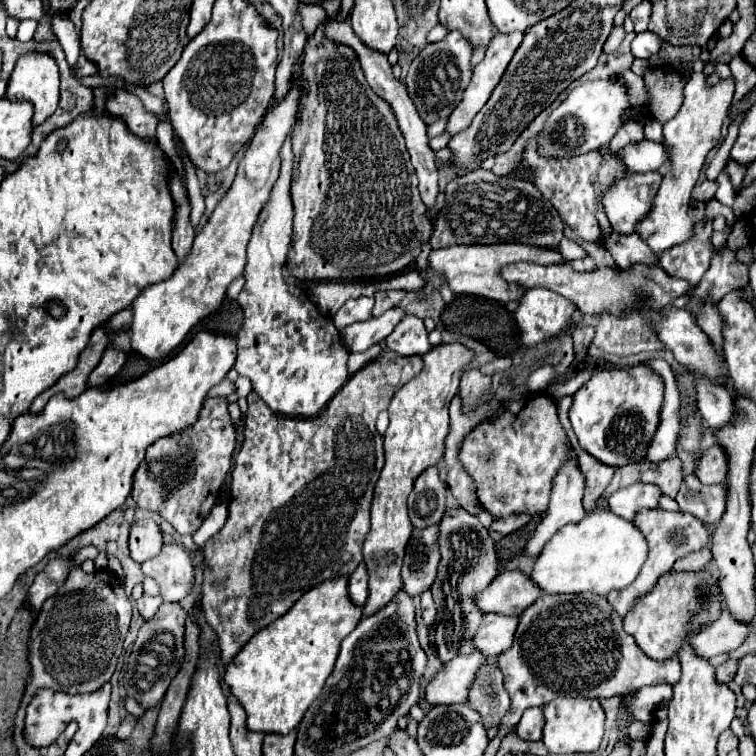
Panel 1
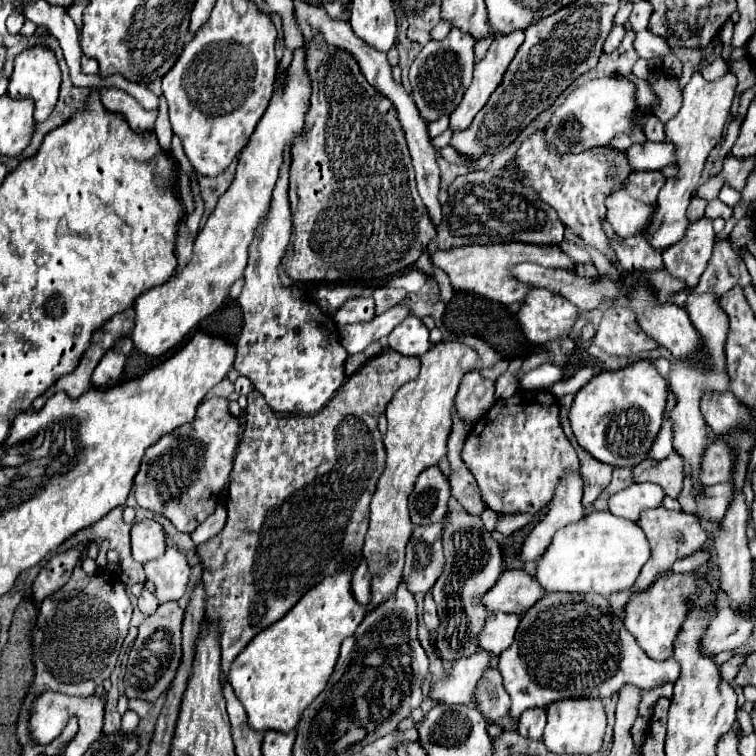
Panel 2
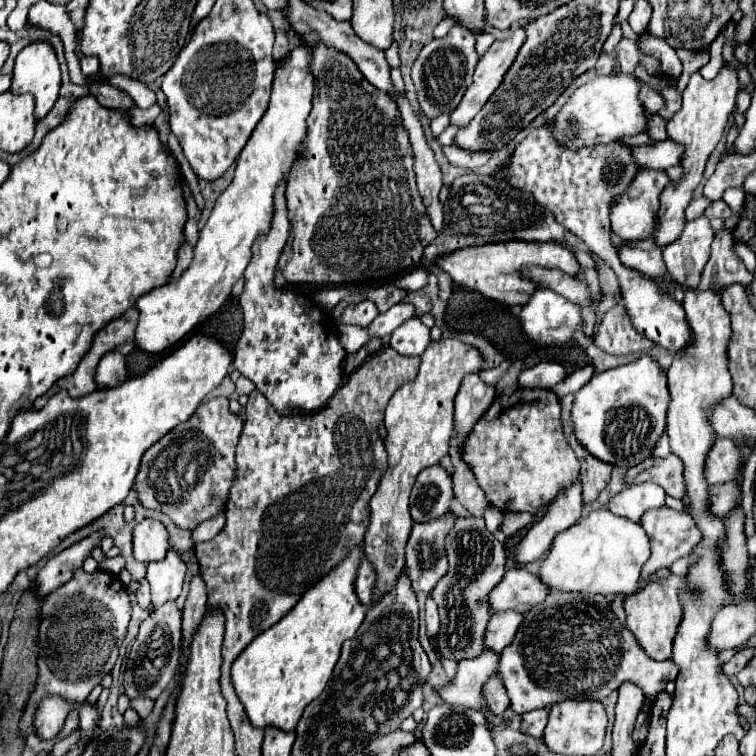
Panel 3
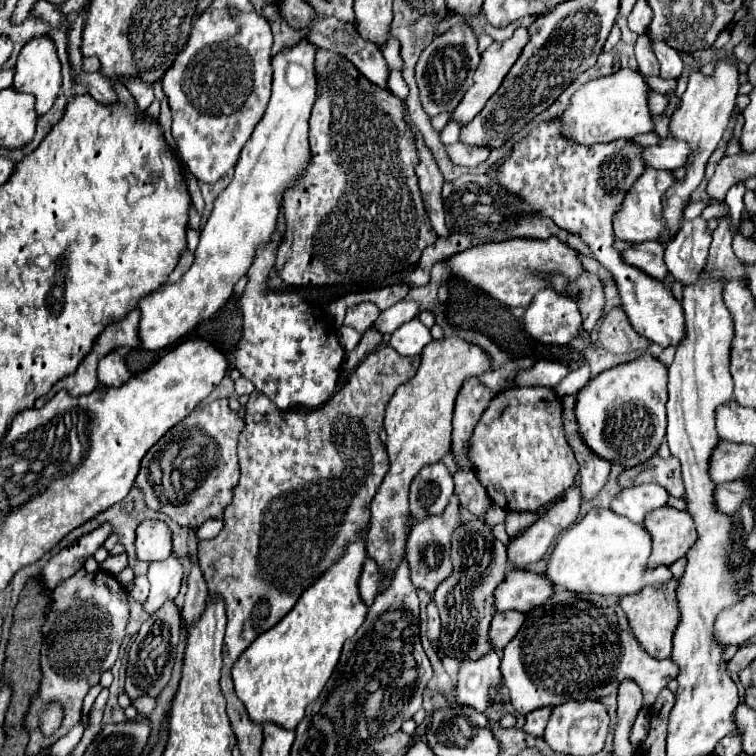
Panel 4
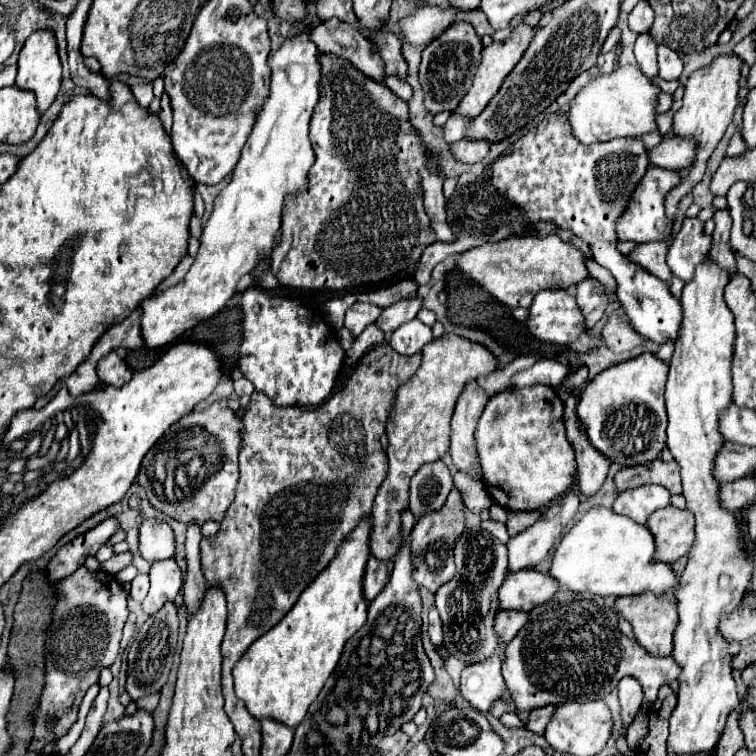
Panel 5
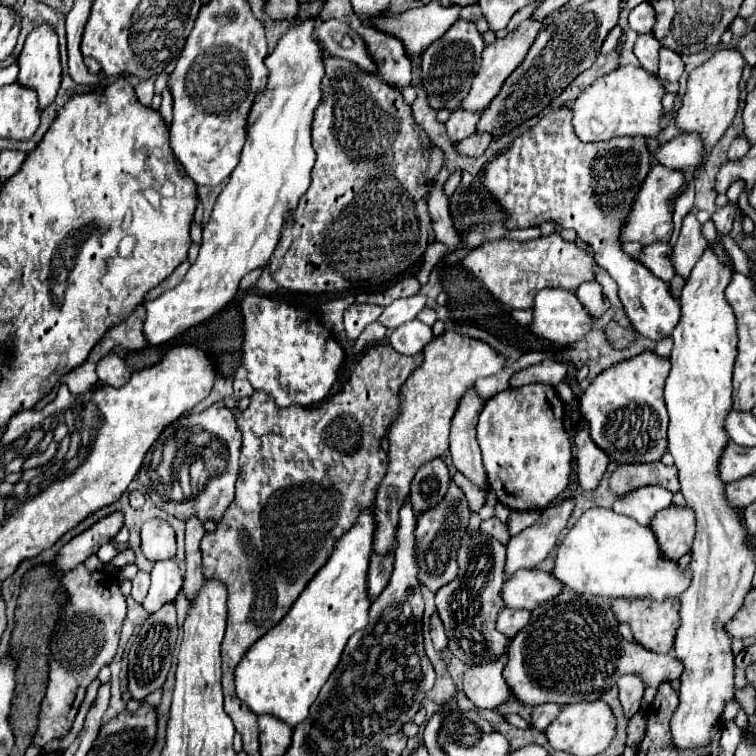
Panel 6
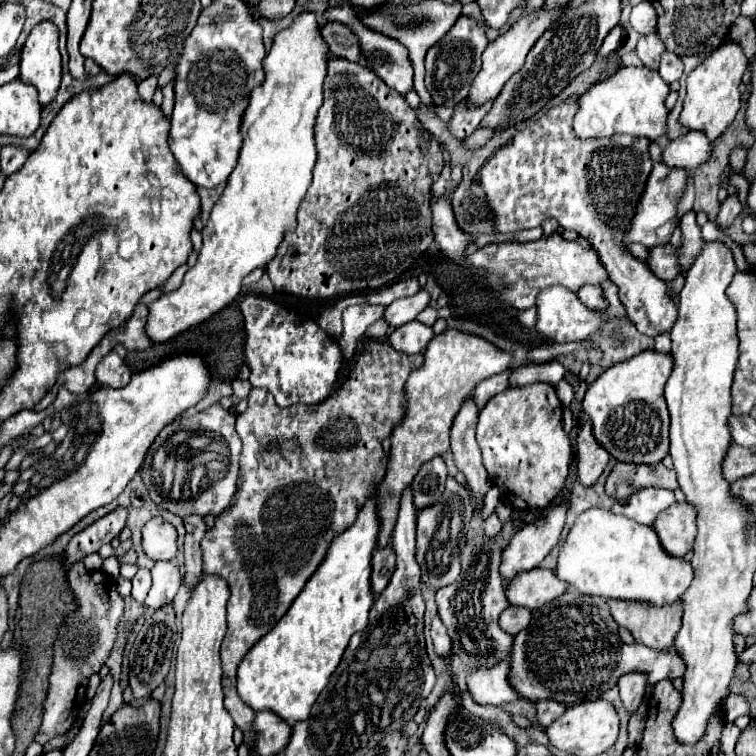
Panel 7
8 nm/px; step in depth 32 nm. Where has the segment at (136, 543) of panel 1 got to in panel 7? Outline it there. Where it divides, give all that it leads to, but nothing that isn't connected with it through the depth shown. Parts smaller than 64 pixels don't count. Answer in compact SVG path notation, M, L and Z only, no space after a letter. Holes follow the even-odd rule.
M152 518L142 528L142 548L152 560L174 560L176 540L176 528L164 518Z

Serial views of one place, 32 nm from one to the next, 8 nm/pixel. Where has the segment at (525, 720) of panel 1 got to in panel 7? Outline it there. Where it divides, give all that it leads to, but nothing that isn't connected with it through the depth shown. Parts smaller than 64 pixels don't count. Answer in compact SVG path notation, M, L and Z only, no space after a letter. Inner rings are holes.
M546 700L546 702L536 704L536 722L538 722L538 726L546 728L546 726L552 724L560 714L564 714L564 710L566 710L564 704L558 704L558 702L552 702L552 700Z

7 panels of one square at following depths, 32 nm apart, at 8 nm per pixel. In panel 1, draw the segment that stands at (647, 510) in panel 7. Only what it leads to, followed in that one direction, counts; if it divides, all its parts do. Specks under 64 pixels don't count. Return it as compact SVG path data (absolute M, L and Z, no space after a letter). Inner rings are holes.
M636 482L632 486L616 490L608 498L608 502L610 502L610 510L616 516L620 516L624 520L632 520L640 508L658 508L660 496L662 496L660 488L656 488L654 484Z

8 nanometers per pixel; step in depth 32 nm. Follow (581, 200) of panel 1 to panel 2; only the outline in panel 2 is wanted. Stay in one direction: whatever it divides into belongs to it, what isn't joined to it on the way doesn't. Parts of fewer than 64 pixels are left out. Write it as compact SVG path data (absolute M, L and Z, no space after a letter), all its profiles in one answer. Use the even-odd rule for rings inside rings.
M534 132L518 150L516 156L516 168L522 172L522 182L532 186L540 198L550 204L564 226L568 226L576 236L584 240L584 244L594 246L596 250L608 254L612 258L612 264L620 272L620 276L628 276L616 262L616 256L608 244L608 236L602 228L602 218L606 216L604 200L608 194L612 194L616 188L622 186L622 182L630 176L632 168L620 150L606 148L592 148L582 154L558 154L544 142L544 132Z

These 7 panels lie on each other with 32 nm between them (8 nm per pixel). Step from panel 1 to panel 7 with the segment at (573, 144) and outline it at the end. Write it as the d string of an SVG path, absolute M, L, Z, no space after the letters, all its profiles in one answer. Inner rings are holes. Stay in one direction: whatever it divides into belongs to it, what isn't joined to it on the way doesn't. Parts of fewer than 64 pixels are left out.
M624 66L606 80L598 80L578 98L578 112L574 116L574 132L578 138L610 138L614 134L644 136L656 140L666 134L668 108L664 100L668 96L668 84L658 72L646 66Z

